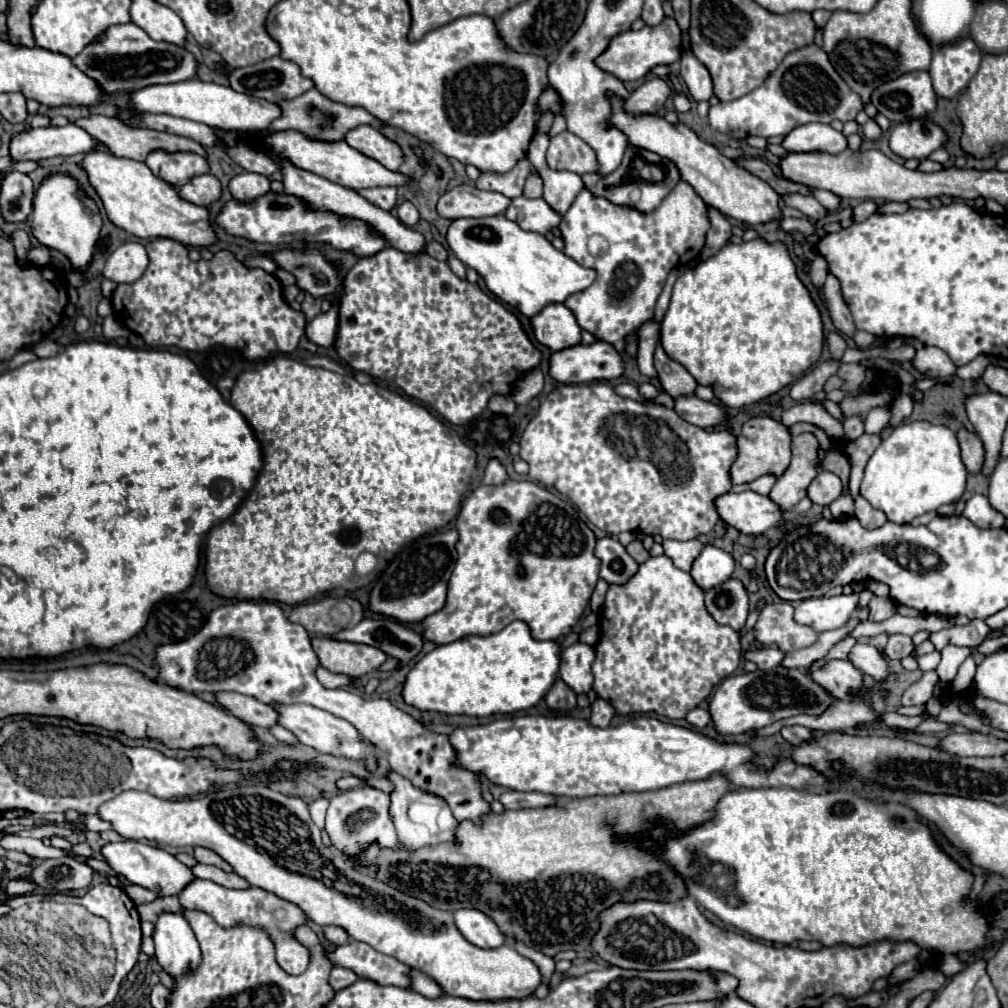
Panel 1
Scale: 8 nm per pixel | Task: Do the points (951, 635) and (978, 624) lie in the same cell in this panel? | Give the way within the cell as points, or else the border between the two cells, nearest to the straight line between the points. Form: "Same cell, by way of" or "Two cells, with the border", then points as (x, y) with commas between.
Same cell, by way of (972, 626)

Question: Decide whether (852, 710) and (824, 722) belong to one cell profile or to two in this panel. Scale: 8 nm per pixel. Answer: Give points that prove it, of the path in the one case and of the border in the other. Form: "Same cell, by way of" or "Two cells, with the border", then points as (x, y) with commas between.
Same cell, by way of (838, 720)

